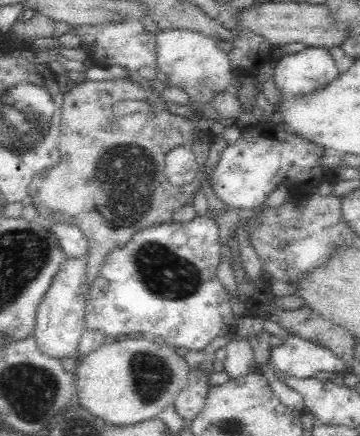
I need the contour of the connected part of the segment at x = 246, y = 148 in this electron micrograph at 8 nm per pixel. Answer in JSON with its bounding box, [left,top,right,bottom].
[213,124,335,210]

